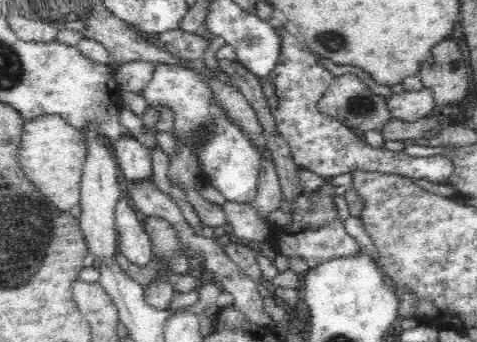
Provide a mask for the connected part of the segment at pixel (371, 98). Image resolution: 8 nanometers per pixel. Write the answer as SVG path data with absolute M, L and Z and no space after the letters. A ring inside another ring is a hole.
M346 73L330 80L326 87L325 94L318 99L318 111L323 117L333 118L341 121L349 128L359 128L359 130L381 130L392 119L389 113L386 98L377 95L367 87L357 75Z

